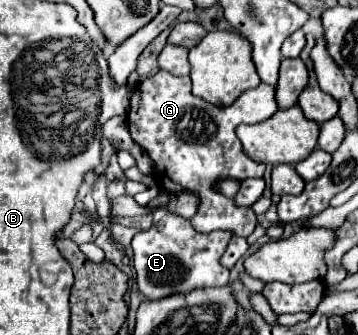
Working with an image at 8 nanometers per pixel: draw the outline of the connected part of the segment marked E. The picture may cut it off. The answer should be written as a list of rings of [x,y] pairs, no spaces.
[[[167,213],[157,225],[147,231],[139,231],[133,241],[133,267],[137,289],[145,299],[163,299],[177,293],[189,293],[203,287],[227,285],[229,269],[221,267],[221,251],[225,251],[231,239],[229,231],[197,233],[193,231],[189,219]]]

